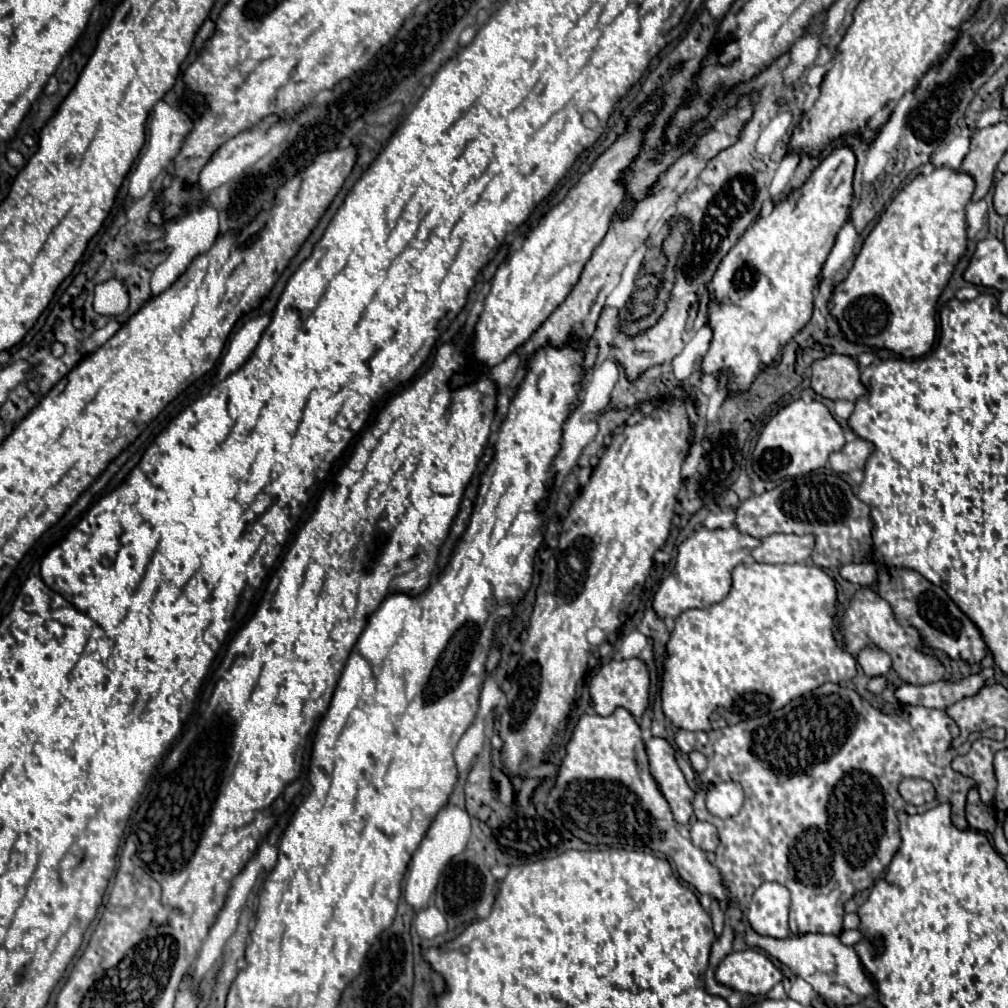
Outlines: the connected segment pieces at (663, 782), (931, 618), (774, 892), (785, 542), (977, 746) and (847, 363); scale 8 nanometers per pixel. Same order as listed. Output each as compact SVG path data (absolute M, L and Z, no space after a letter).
M652 737L650 741L646 741L646 753L650 763L650 773L658 783L658 789L664 795L664 799L670 803L676 823L686 825L692 817L694 791L690 789L680 767L676 765L674 749L666 739Z
M892 567L890 571L880 571L878 585L880 587L876 589L890 603L896 621L900 625L916 627L932 649L940 649L952 659L964 659L970 663L978 663L986 655L986 645L980 637L980 631L960 609L956 609L956 603L946 595L942 587L932 585L912 569L898 567Z
M762 883L750 905L748 905L748 921L752 929L760 935L770 937L788 937L788 905L790 893L780 883Z
M768 535L752 551L754 561L758 563L804 563L814 551L812 535Z
M981 737L972 743L970 751L964 757L956 757L952 761L952 767L958 773L976 781L978 791L980 791L980 799L990 813L994 813L994 791L996 791L996 775L994 775L994 763L992 763L993 752L1005 748L1004 742Z
M828 355L812 363L812 389L830 401L856 401L864 395L860 383L860 369L854 359L846 355Z

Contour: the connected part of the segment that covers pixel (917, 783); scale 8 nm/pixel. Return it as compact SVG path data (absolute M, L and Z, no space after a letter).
M904 779L904 781L900 781L898 791L906 803L916 805L916 807L930 803L936 795L932 783L924 781L924 779Z

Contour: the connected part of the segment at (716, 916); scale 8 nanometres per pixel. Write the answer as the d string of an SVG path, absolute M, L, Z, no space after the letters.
M712 901L712 923L714 923L716 937L720 937L720 933L724 929L724 911L718 907L716 901Z

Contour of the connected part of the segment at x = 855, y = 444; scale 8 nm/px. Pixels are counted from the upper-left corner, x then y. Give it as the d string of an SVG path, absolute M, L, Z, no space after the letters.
M854 439L852 443L846 443L840 451L832 453L830 457L830 467L836 473L844 473L848 475L850 471L856 469L864 469L864 463L868 459L868 455L872 453L872 445L864 439Z

